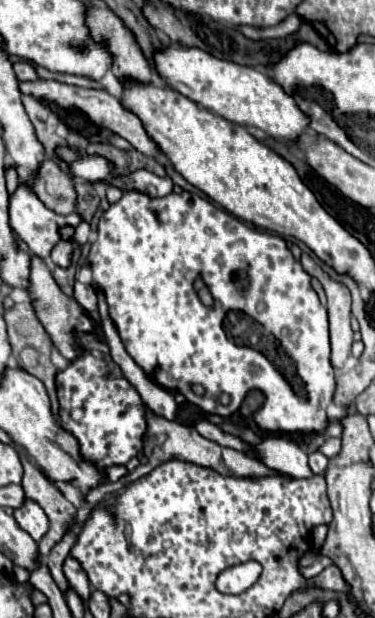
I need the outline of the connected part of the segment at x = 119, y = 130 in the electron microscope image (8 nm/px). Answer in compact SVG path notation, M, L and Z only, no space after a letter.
M36 80L36 82L22 82L20 84L20 92L22 94L30 94L34 98L46 98L50 102L56 102L60 108L78 108L82 110L84 114L90 116L90 120L94 124L100 124L100 126L106 126L110 128L114 134L126 138L132 148L136 148L138 152L142 152L144 156L152 156L156 158L160 152L158 144L146 134L144 130L144 124L142 120L130 112L128 108L124 108L124 104L120 102L120 98L114 98L110 96L106 90L86 90L86 88L78 88L78 86L68 86L68 84L60 84L60 82L54 82L54 80Z

